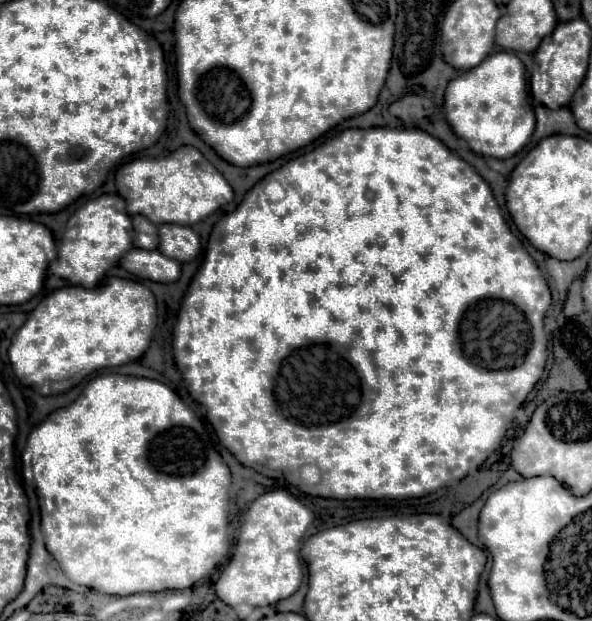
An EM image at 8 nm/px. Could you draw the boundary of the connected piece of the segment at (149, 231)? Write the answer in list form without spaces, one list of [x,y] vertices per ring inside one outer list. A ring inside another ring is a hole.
[[[133,215],[133,229],[135,229],[135,247],[143,249],[157,249],[157,225],[153,225],[143,215]]]

